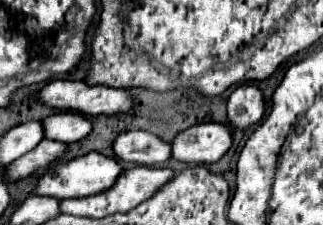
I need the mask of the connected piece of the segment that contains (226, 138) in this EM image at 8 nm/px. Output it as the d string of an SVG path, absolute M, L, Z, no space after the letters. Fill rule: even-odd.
M204 122L180 132L172 140L172 156L182 162L212 164L232 146L232 128L222 122Z

